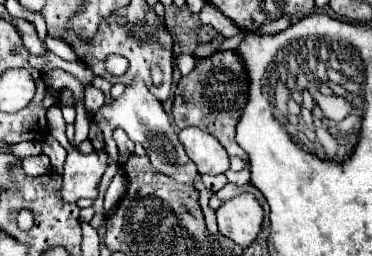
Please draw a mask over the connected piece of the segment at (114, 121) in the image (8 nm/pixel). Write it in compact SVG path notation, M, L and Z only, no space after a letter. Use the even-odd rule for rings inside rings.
M134 81L132 85L126 87L126 93L120 99L114 99L112 105L104 105L94 115L94 121L102 129L104 139L110 139L112 131L116 127L122 127L132 141L142 143L142 147L146 149L146 155L150 157L152 167L158 169L160 173L164 173L166 177L174 179L176 183L194 183L194 179L200 177L194 161L190 161L184 147L180 145L162 103L158 99L150 97L150 93L142 81Z

